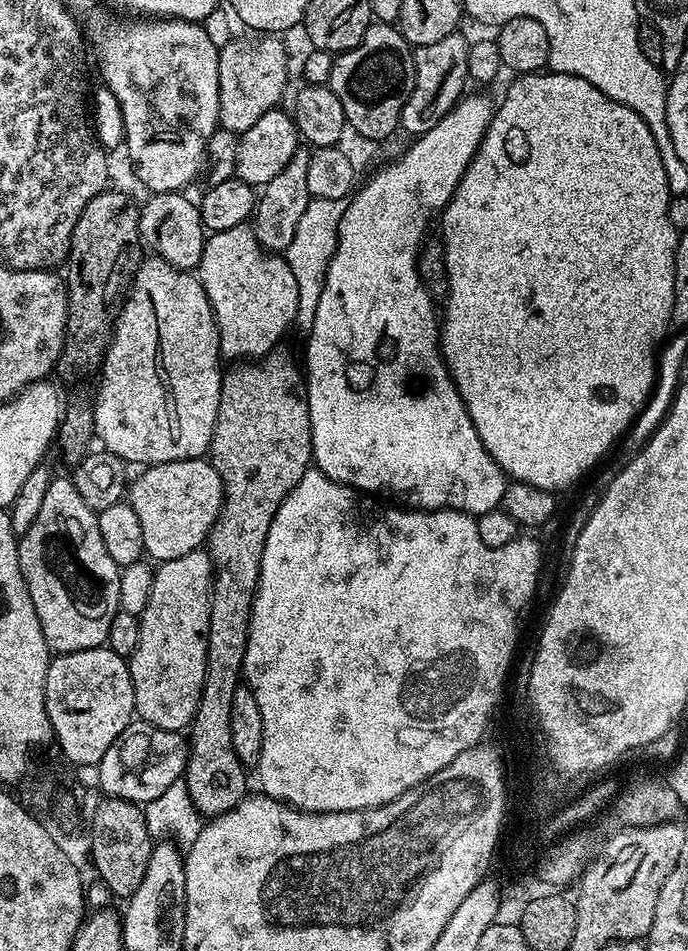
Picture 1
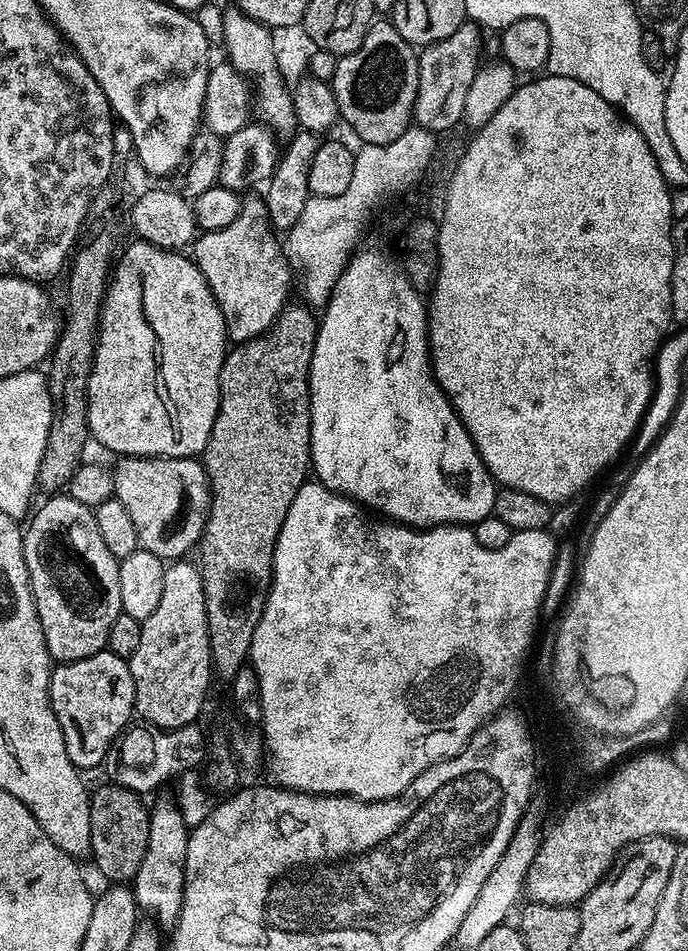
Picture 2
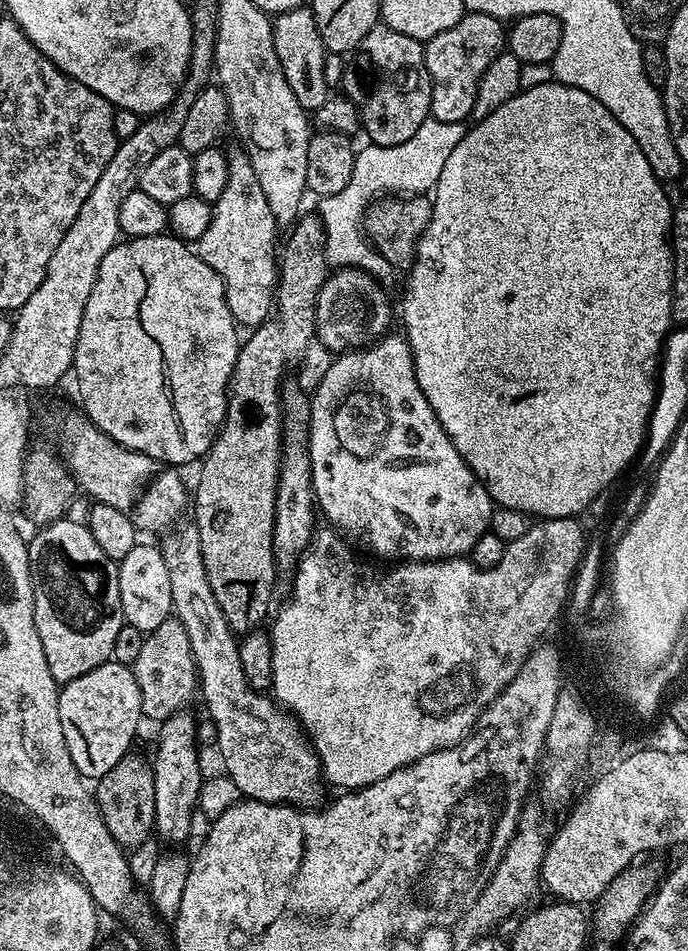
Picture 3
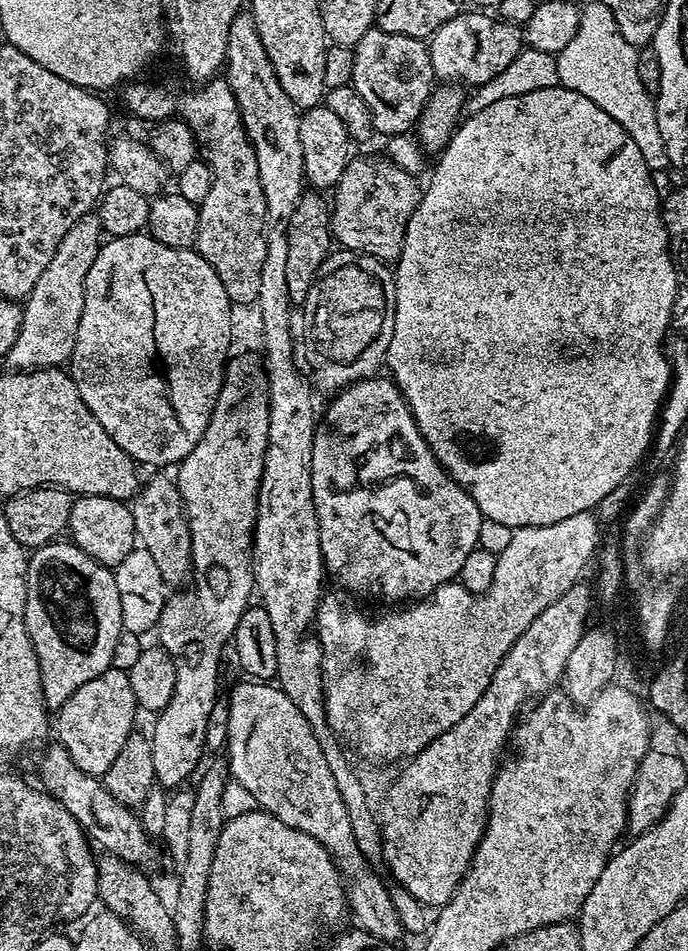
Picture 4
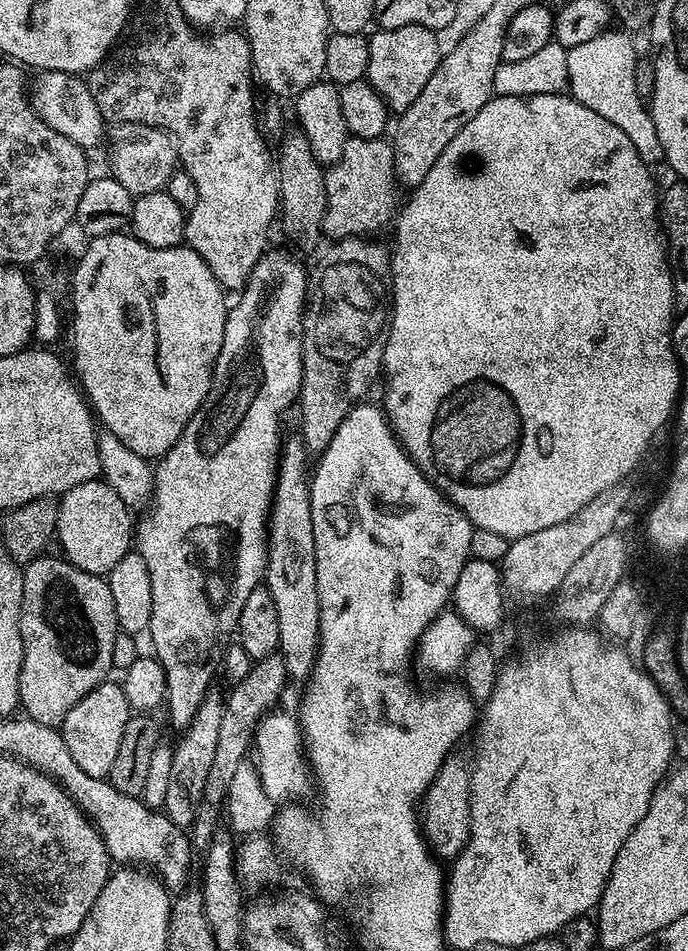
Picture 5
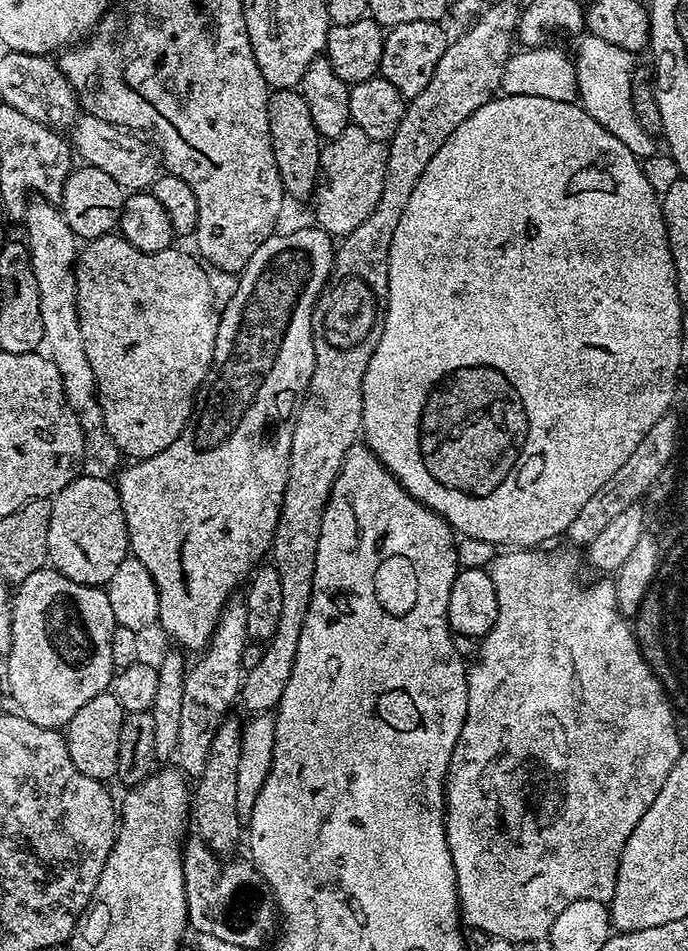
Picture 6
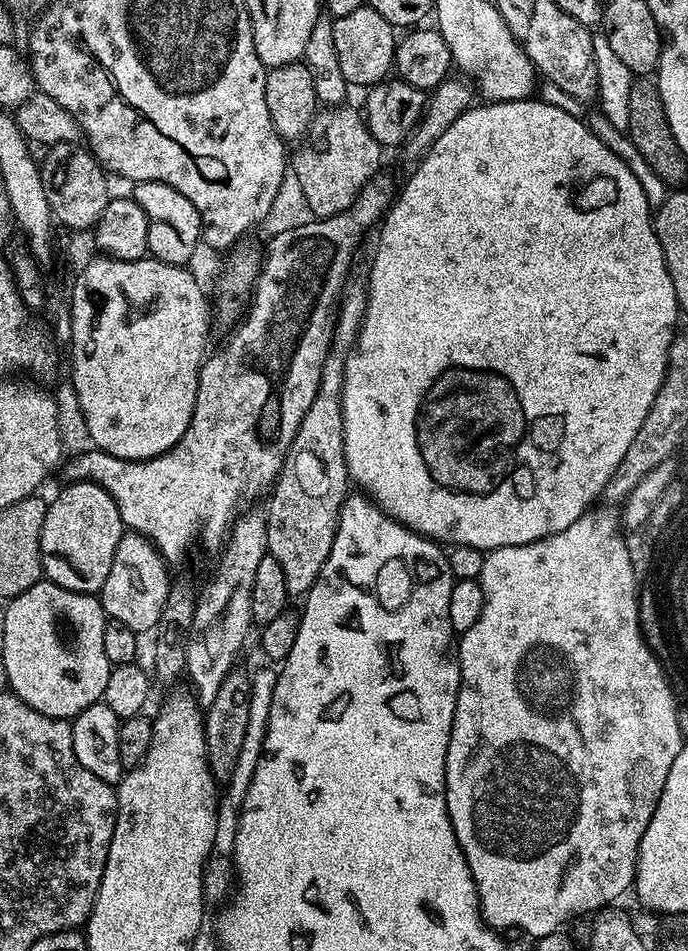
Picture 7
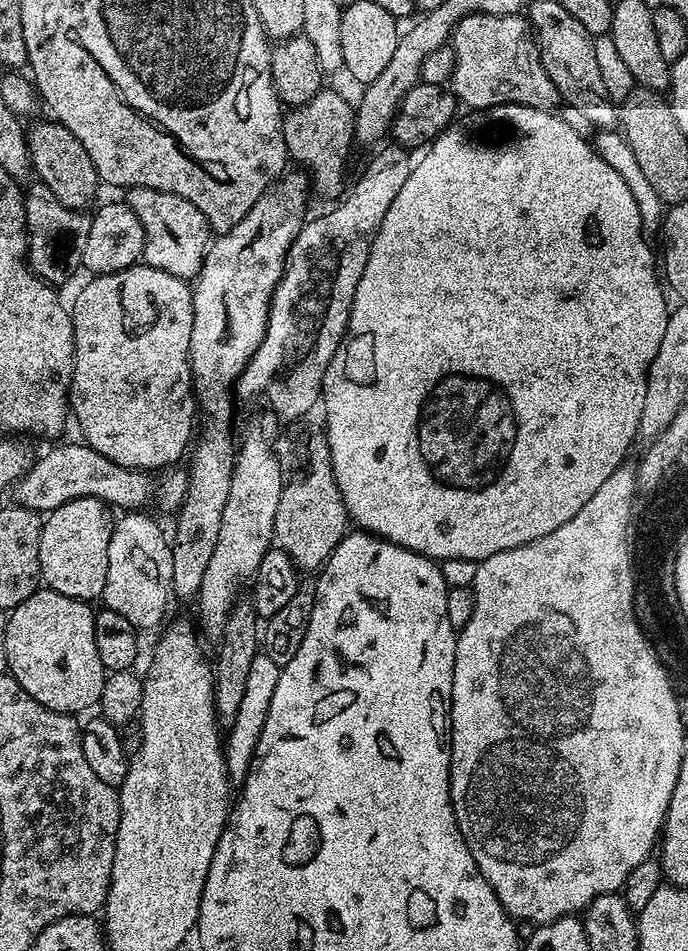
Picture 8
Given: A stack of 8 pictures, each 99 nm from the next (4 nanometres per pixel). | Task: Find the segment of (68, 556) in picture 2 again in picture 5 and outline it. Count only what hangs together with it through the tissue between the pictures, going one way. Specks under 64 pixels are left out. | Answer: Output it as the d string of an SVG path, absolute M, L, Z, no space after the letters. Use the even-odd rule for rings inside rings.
M51 554L42 555L37 560L31 560L28 564L23 565L22 568L24 589L22 590L20 629L22 630L24 657L22 658L22 670L20 671L19 707L22 709L22 712L24 708L23 715L27 719L34 722L42 722L42 726L59 729L63 725L66 714L70 714L70 710L74 710L74 706L78 706L78 702L82 702L82 698L86 698L86 694L90 694L90 690L94 690L98 685L105 683L109 679L108 672L111 673L113 671L112 655L114 654L114 638L118 631L118 625L116 622L116 611L114 610L114 594L110 594L110 586L107 579L78 570L70 561L61 558L59 555L56 556L51 556Z

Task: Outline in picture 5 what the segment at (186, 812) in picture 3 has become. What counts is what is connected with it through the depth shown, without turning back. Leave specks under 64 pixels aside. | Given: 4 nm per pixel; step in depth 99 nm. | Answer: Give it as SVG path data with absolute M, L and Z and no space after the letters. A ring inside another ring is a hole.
M265 251L260 261L254 266L250 278L245 282L239 293L240 301L229 307L226 318L226 330L222 338L222 350L216 359L212 371L210 390L202 402L202 406L190 418L186 430L174 442L174 446L165 456L159 457L152 477L152 498L150 507L139 517L134 528L134 548L139 552L142 562L146 562L146 570L150 570L150 594L152 595L152 613L148 623L147 635L152 636L152 648L162 670L166 674L166 709L168 720L177 730L190 726L198 706L204 701L213 687L212 679L221 671L224 652L227 650L234 633L237 631L242 614L242 606L246 606L246 598L250 598L252 591L261 587L265 579L265 568L268 560L268 520L272 508L272 496L275 494L277 468L280 464L282 435L280 436L280 415L288 407L297 403L300 395L300 383L304 373L304 301L308 298L309 273L304 272L304 264L291 251Z

